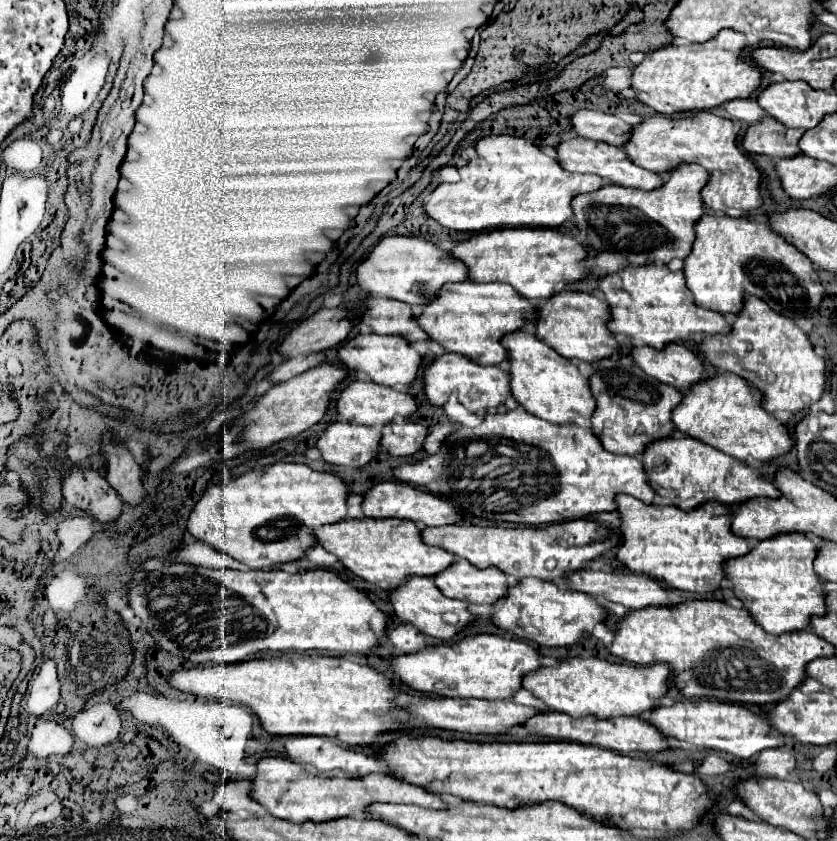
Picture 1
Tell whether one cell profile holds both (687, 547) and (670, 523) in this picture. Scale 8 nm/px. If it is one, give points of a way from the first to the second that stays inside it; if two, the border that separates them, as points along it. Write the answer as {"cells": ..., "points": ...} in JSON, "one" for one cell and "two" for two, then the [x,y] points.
{"cells":"one","points":[[674,535]]}

